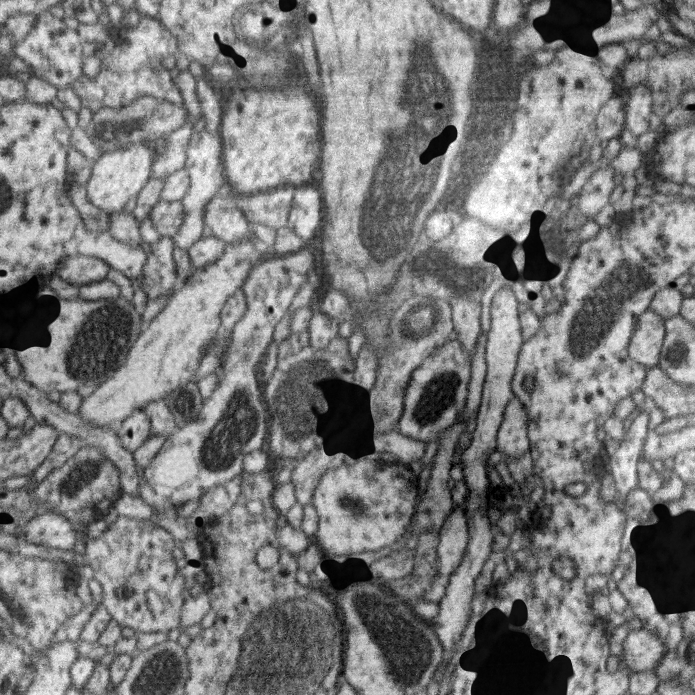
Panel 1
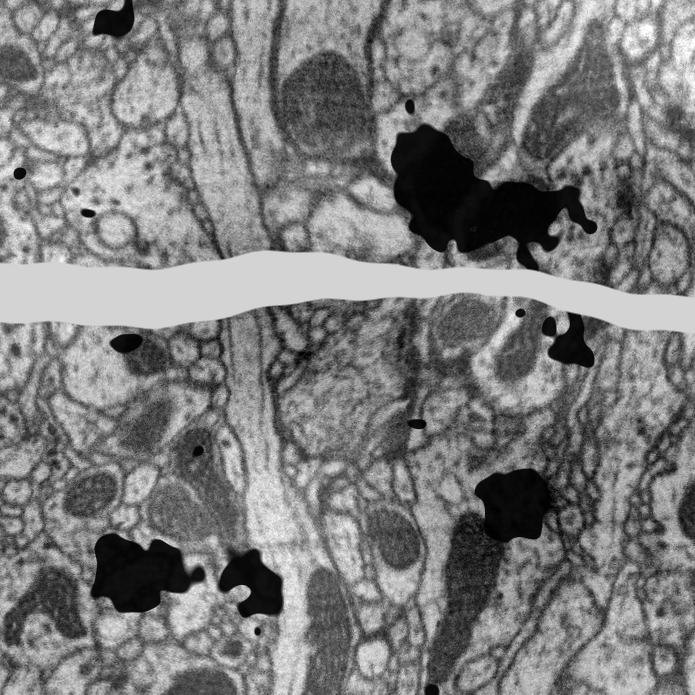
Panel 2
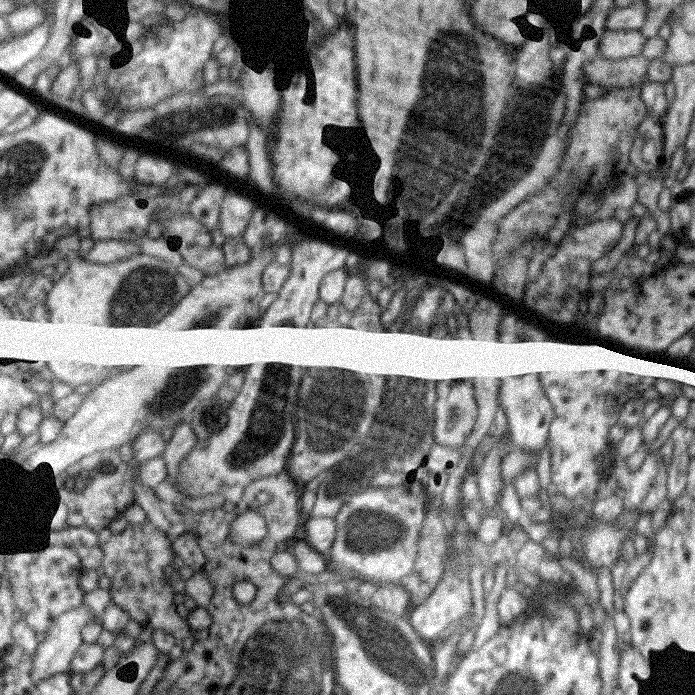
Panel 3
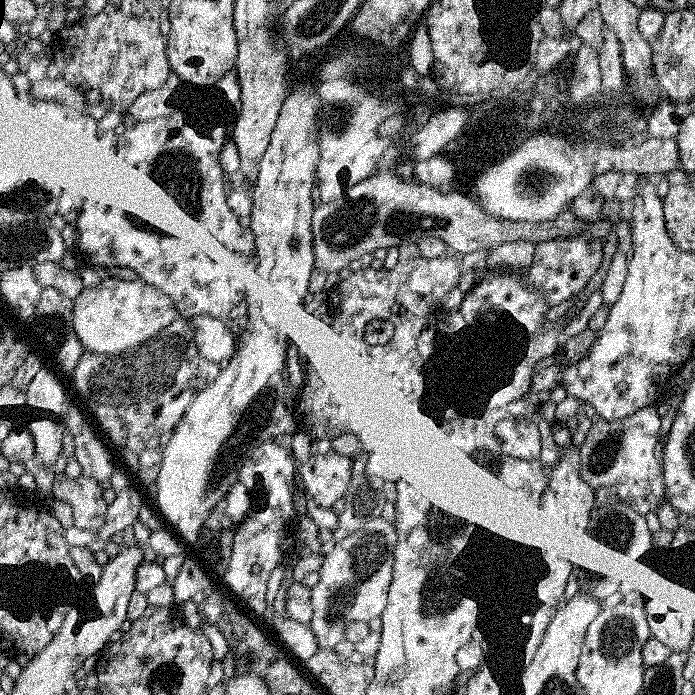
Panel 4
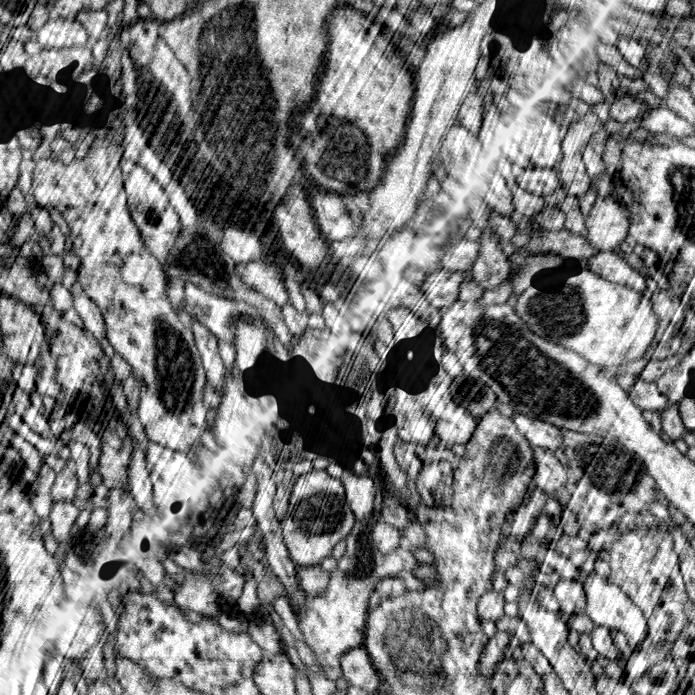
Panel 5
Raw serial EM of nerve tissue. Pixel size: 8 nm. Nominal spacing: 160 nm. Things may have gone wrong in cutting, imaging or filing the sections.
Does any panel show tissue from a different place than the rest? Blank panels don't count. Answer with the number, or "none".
none

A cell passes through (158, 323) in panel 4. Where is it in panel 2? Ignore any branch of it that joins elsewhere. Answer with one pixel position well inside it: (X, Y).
(105, 368)

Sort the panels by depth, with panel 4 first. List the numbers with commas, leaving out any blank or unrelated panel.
4, 2, 5, 3, 1

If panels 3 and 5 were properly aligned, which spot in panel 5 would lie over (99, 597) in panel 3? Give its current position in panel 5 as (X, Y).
(600, 592)

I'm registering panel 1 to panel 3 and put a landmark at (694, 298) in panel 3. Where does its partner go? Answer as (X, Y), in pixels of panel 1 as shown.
(680, 239)

